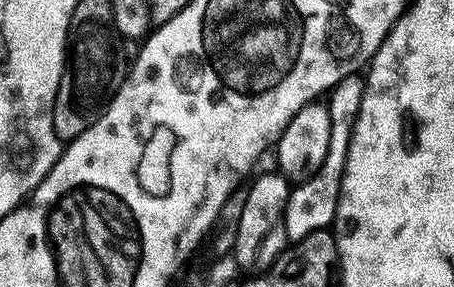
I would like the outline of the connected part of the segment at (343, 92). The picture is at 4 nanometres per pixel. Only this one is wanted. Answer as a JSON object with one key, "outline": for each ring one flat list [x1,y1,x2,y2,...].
{"outline":[[361,74,344,77,344,81,336,84,328,92,328,117,332,117,332,133,328,136,328,157,324,157,324,165,316,169,311,179,305,179,291,190,286,198,284,209,284,229,287,240,296,244,304,237,308,237,317,231,327,230,333,224,336,217,336,205,340,197,340,185,342,174,346,168,348,157,348,145,352,141,352,129,356,125,356,117,360,113,360,101,364,101,364,89,366,80]]}

